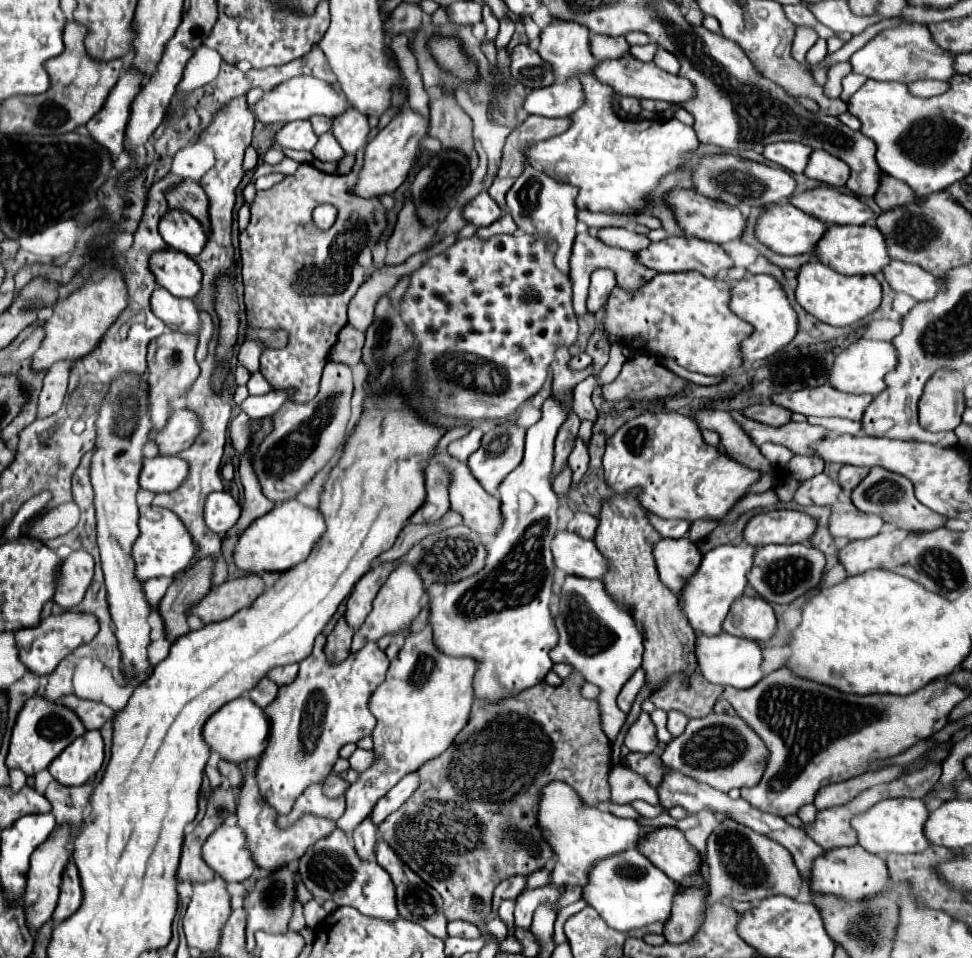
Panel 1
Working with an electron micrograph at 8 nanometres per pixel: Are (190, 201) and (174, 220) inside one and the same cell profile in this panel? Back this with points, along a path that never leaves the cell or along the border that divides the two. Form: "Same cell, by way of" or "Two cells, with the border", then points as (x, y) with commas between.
Two cells, with the border (168, 210), (181, 210), (189, 213), (189, 215), (192, 215), (201, 223), (204, 232), (209, 237)

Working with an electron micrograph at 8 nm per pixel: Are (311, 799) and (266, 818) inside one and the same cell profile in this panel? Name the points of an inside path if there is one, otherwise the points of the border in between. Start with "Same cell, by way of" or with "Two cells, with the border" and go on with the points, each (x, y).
Two cells, with the border (278, 816), (277, 823), (281, 827), (293, 824), (305, 813), (326, 817), (335, 822)

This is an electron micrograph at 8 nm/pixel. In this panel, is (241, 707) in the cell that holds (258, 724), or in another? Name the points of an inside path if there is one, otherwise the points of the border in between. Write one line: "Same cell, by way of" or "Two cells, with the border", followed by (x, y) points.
Same cell, by way of (254, 717)

